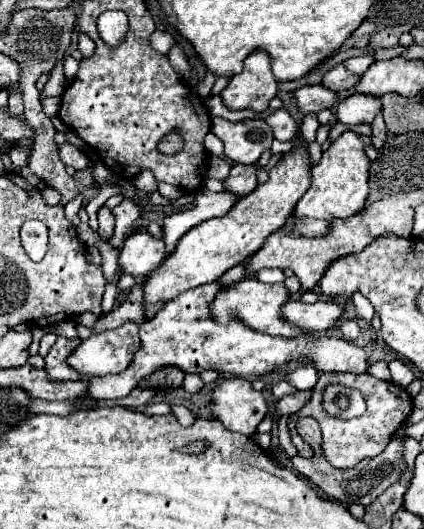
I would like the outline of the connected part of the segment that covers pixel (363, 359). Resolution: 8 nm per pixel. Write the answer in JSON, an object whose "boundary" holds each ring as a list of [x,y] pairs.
{"boundary":[[[219,280],[211,284],[203,284],[197,288],[191,288],[177,298],[169,300],[153,318],[149,318],[143,326],[139,326],[139,336],[143,348],[135,354],[133,364],[117,374],[117,376],[81,376],[83,380],[89,380],[89,398],[93,400],[113,400],[113,398],[125,398],[143,376],[155,372],[161,366],[177,366],[183,372],[205,372],[205,370],[217,370],[225,378],[245,378],[245,376],[265,376],[273,370],[283,368],[289,362],[295,362],[303,358],[303,362],[309,362],[315,366],[317,372],[351,372],[361,374],[367,372],[367,356],[363,348],[355,346],[353,342],[341,340],[341,338],[329,338],[329,336],[313,336],[313,334],[301,334],[293,338],[283,336],[267,336],[259,334],[255,330],[247,330],[239,318],[231,318],[227,326],[221,326],[211,318],[211,302],[215,300],[215,294],[225,288]]]}

